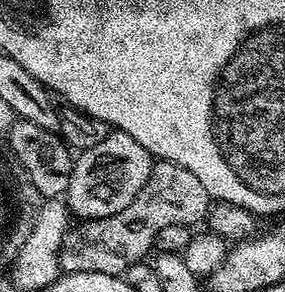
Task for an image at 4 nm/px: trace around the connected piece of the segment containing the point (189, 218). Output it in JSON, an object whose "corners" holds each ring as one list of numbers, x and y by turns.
{"corners":[[157,161,150,172,150,180,146,180,142,192,138,192,138,196,134,196,134,200,126,204,122,212,114,212,114,216,80,220,69,225,60,249,61,271,65,274,106,272,123,275,131,265,149,257,148,249,151,251,155,247,156,237,158,232,162,232,162,228,167,228,169,224,182,224,192,228,195,227,195,222,203,223,209,213,210,199,206,188,202,188,202,183,198,181,198,176,194,176,194,172,186,172,186,168,173,162]]}

